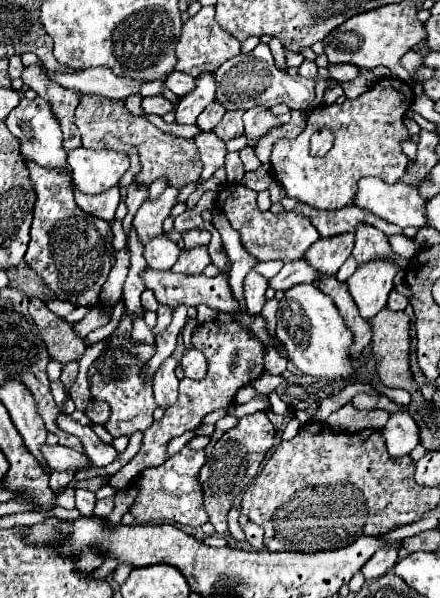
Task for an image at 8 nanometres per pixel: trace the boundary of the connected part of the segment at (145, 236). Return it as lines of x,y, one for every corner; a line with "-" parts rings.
167,188
157,200
145,200
133,218
133,230
141,244
151,242
163,234
163,220
169,216
171,208
177,204
177,188

